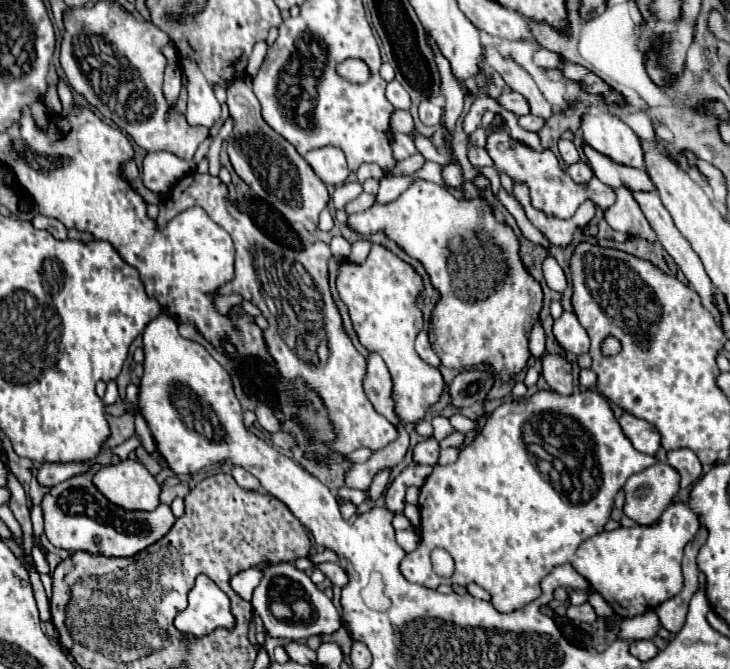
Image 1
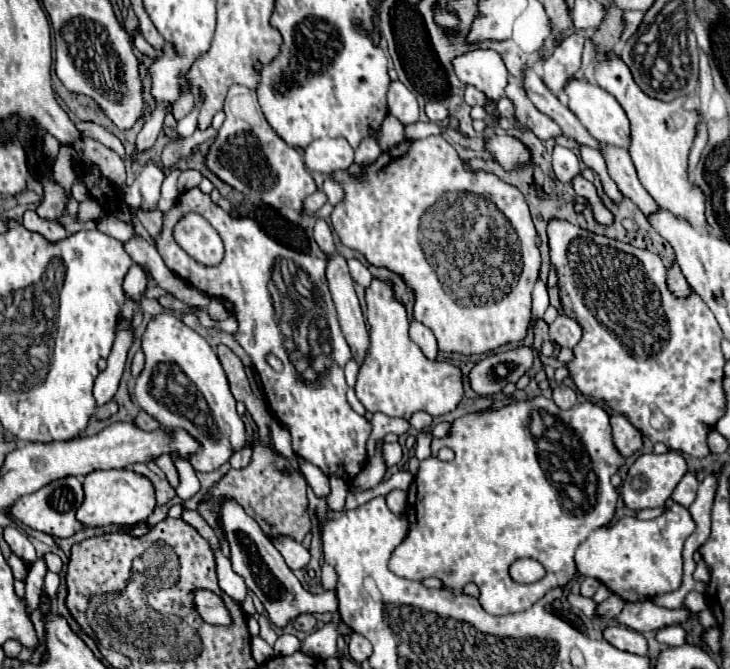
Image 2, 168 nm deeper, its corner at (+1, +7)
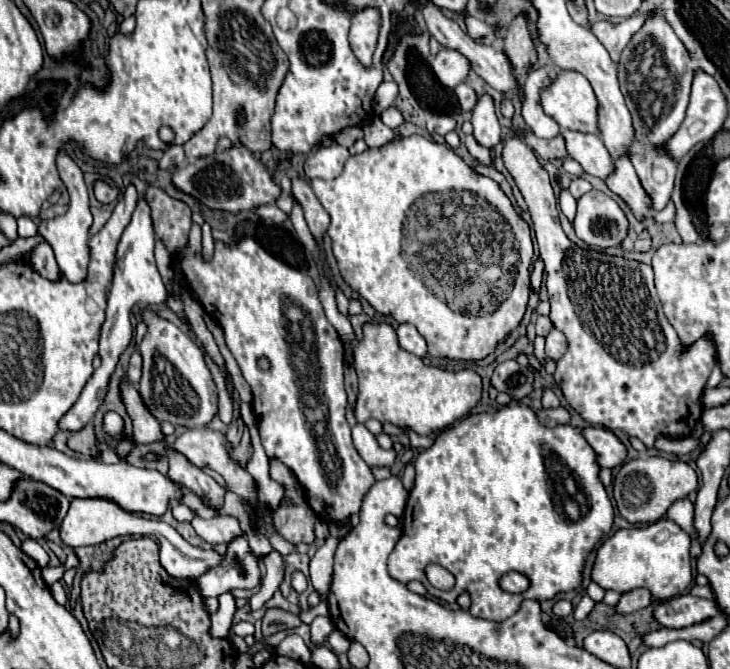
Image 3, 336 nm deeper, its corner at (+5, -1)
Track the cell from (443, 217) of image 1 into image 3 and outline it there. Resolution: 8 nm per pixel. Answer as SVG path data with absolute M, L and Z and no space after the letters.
M413 134L409 138L395 138L381 148L369 148L363 154L351 156L339 178L329 180L329 182L315 178L311 182L311 186L313 186L315 196L323 204L323 208L329 212L331 224L327 228L327 236L331 238L333 256L337 260L337 266L339 266L339 272L341 272L341 278L345 280L345 284L361 300L369 302L369 306L373 306L375 312L379 312L383 316L393 316L397 322L413 324L419 330L419 334L425 338L431 356L453 358L453 360L483 360L521 322L525 308L527 308L527 298L531 292L529 266L533 260L533 242L531 242L529 226L515 212L513 204L503 194L503 190L491 178L479 176L473 168L469 168L449 146L437 144L419 134Z

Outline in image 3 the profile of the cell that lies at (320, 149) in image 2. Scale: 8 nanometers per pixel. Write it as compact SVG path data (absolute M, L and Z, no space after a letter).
M331 144L325 146L305 160L305 174L309 178L321 178L321 180L333 180L343 172L343 166L349 158L349 152L345 146Z

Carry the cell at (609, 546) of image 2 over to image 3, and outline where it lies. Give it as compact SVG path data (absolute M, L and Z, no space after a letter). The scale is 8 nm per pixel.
M661 518L649 526L633 526L627 530L617 530L603 546L597 550L597 560L591 572L593 582L605 590L615 590L625 594L627 590L647 588L653 600L667 600L683 594L691 582L691 538L669 518Z

